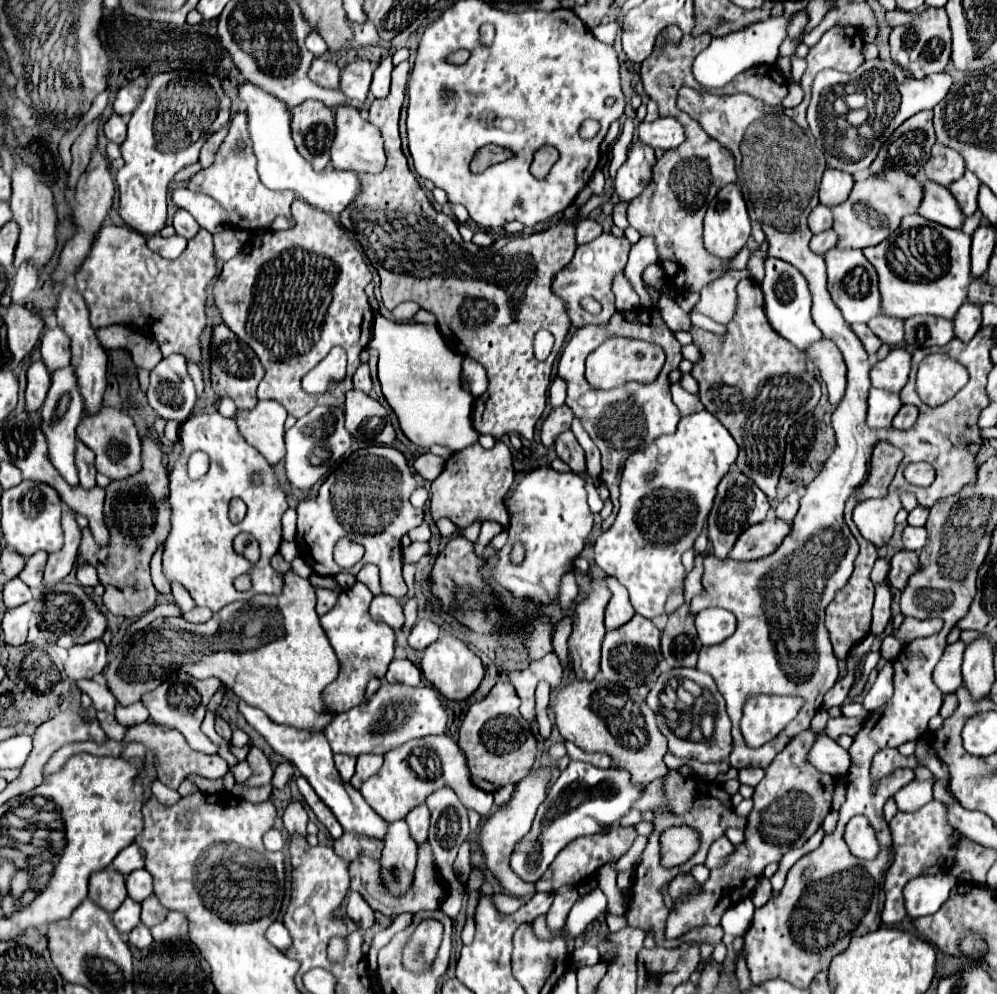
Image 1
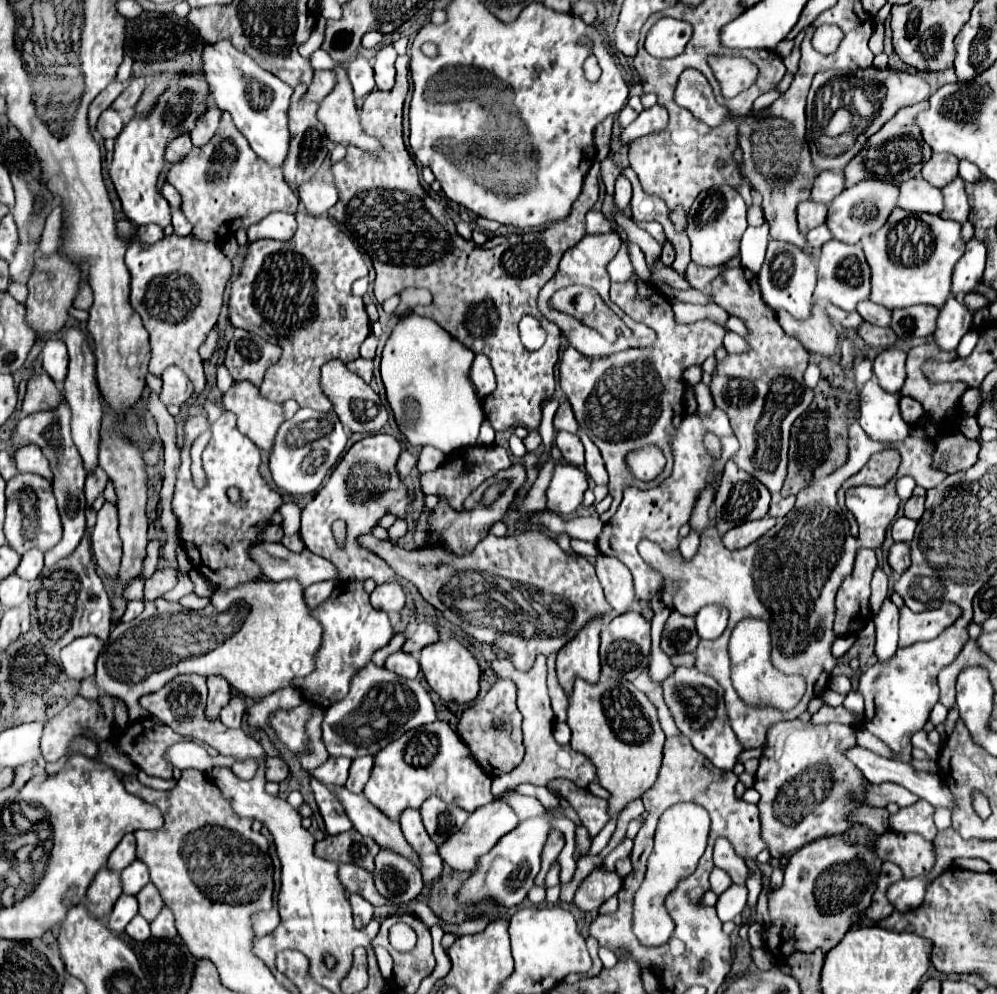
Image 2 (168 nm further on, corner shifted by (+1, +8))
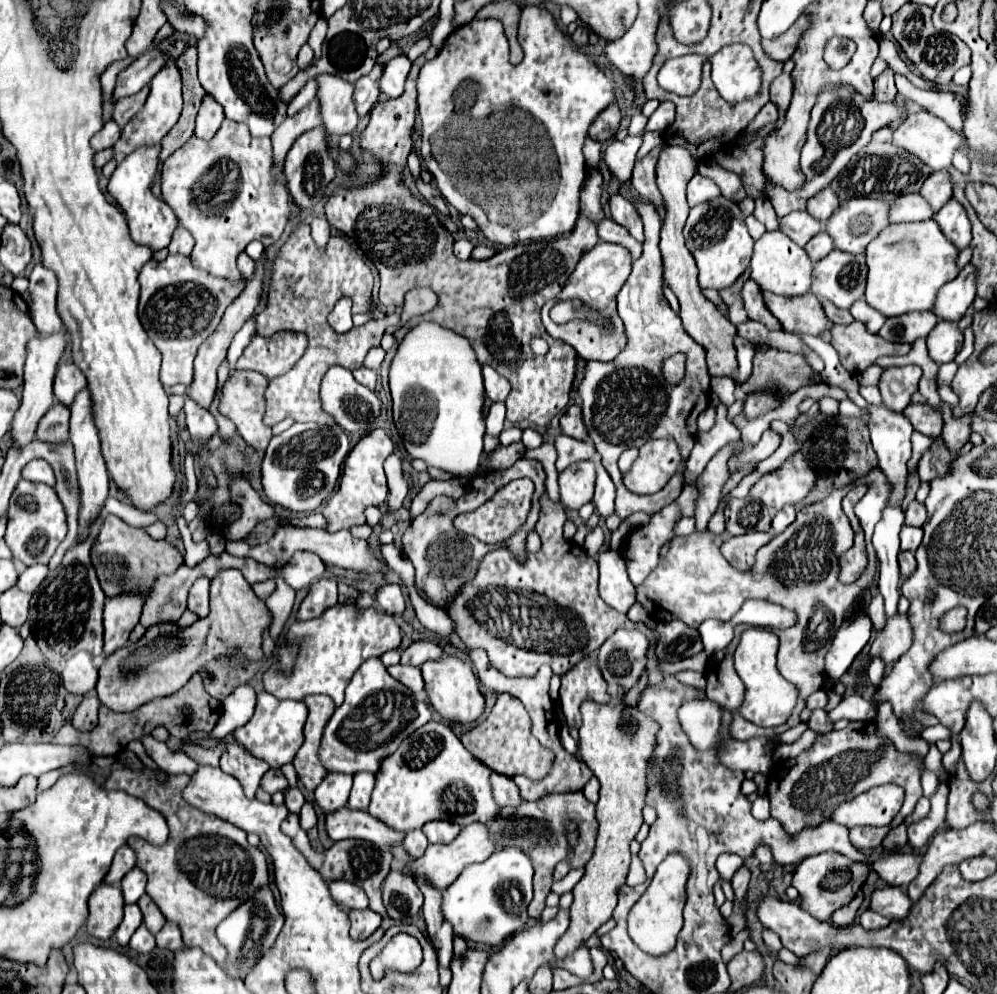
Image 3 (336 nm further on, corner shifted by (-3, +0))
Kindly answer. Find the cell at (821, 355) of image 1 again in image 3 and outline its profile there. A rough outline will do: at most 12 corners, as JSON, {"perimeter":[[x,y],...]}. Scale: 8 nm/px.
{"perimeter":[[764,292],[784,332],[822,336],[828,328],[814,294],[786,300]]}

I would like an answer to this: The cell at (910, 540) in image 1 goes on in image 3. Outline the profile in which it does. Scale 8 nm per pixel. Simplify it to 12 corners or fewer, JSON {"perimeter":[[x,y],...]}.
{"perimeter":[[902,526],[900,550],[916,552],[922,528]]}

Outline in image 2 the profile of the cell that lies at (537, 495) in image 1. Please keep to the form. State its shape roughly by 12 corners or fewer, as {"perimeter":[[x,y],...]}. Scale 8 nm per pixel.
{"perimeter":[[560,462],[548,510],[572,514],[588,488],[586,474]]}

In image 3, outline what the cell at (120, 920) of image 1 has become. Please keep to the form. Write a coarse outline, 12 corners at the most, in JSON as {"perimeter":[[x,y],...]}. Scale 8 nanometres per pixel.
{"perimeter":[[138,904],[124,906],[124,918],[116,928],[116,940],[126,946],[142,924]]}

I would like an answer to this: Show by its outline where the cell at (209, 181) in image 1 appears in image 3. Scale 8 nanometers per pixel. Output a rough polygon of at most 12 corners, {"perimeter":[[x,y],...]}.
{"perimeter":[[224,120],[162,164],[192,264],[240,280],[294,202],[270,138]]}

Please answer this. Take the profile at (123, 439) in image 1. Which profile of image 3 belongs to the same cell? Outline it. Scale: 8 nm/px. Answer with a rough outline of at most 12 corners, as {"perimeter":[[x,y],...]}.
{"perimeter":[[144,596],[106,598],[104,656],[126,644]]}

